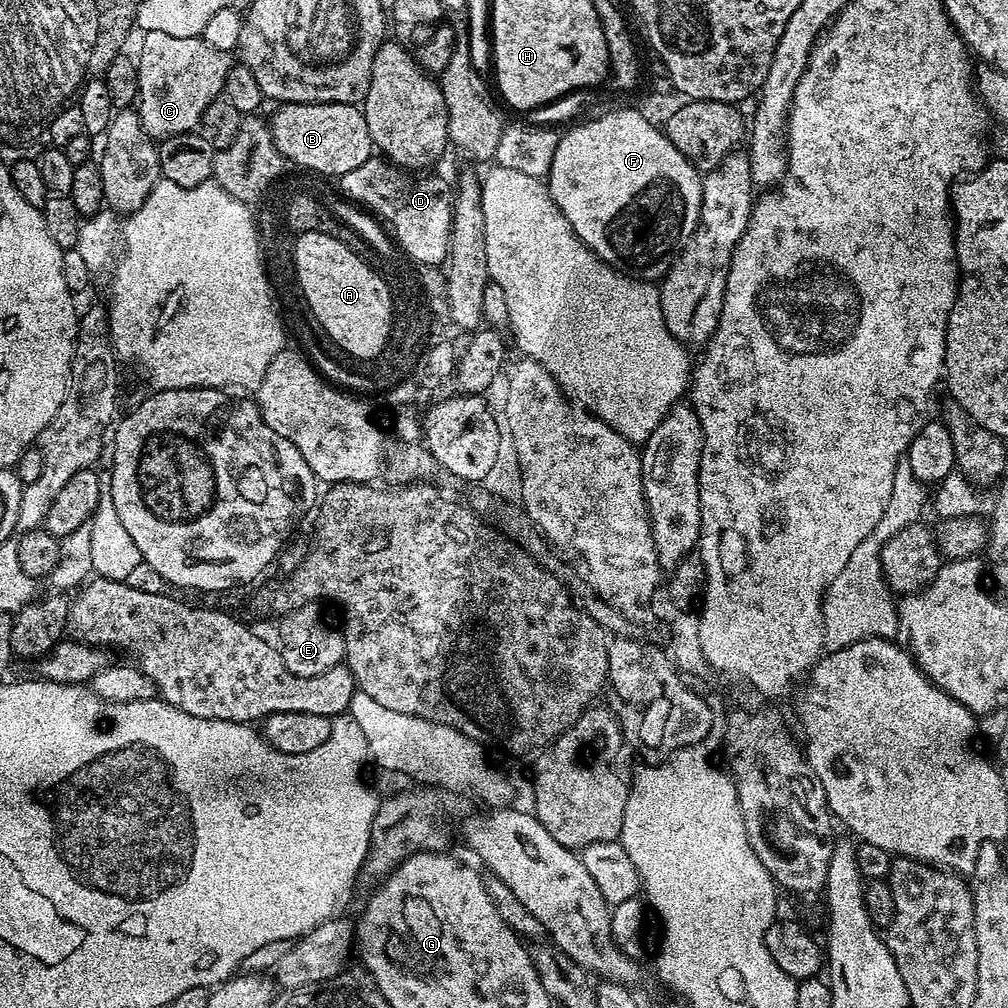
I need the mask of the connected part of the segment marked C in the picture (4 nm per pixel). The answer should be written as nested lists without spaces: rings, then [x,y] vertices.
[[[161,32],[143,33],[140,56],[136,60],[138,70],[138,111],[146,134],[159,142],[168,136],[194,132],[200,128],[200,119],[210,102],[221,99],[224,79],[230,67],[229,53],[214,50],[203,38],[174,38]]]

